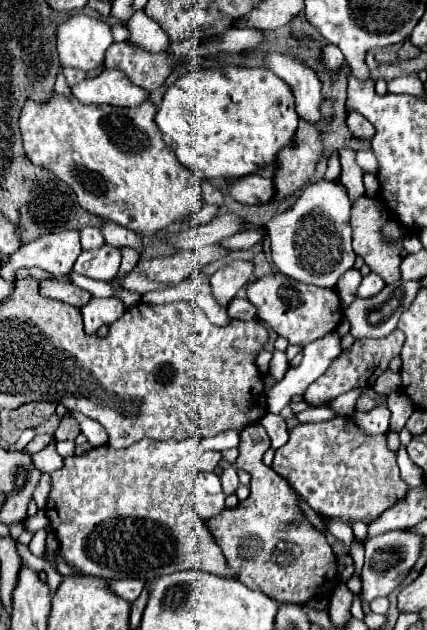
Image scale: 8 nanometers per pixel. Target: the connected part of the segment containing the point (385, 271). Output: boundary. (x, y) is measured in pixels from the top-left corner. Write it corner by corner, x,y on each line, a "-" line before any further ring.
361,196
353,208
351,208
351,228
353,228
353,246
355,246
355,252
359,256
363,256
365,264
369,264
369,268
373,272
377,272
387,284
391,282
397,282
399,280
399,262
401,262
401,244
385,244
381,242
381,226
389,220
389,214
383,210
383,206
379,206
379,200
375,198
367,198
367,196

